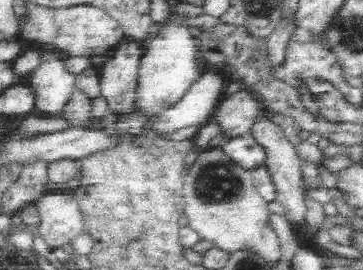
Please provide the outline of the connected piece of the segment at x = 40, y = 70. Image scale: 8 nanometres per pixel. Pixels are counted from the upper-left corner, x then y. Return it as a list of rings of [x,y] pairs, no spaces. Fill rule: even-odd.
[[[42,46],[39,50],[40,63],[32,70],[28,84],[37,97],[33,112],[59,114],[71,94],[76,75],[67,72],[64,63],[67,56],[59,49]]]

